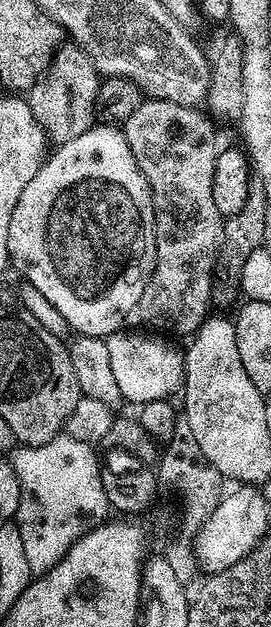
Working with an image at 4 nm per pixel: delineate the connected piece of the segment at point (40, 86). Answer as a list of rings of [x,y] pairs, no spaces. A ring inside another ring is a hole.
[[[66,44],[50,54],[42,75],[32,83],[25,97],[39,125],[55,143],[77,139],[77,135],[85,135],[85,131],[89,131],[97,121],[100,70],[78,45]]]

